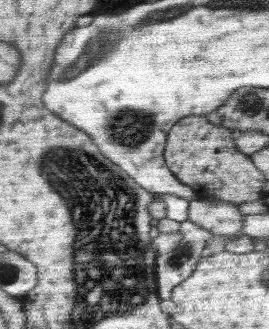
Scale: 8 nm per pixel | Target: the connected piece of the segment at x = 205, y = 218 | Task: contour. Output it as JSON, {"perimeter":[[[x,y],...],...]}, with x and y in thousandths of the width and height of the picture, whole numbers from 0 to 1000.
{"perimeter":[[[729,596],[699,617],[699,669],[799,717],[874,717],[900,708],[911,657],[911,644],[892,647],[881,626]]]}

